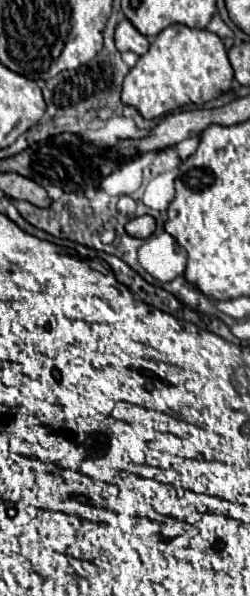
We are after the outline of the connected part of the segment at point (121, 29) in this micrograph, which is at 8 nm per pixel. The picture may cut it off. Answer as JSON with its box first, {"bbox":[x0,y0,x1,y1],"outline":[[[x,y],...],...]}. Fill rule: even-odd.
{"bbox":[114,19,150,55],"outline":[[[124,19],[116,25],[114,41],[116,41],[116,49],[120,53],[132,51],[136,55],[144,55],[148,51],[148,45],[150,45],[150,41],[142,33],[138,33],[138,29],[128,19]]]}

